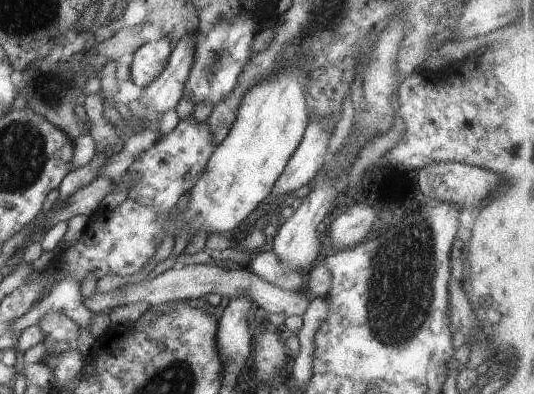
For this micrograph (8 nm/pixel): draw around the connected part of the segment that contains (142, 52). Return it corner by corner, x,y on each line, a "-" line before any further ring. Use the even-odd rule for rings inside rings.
168,37
140,46
133,53
129,79
143,89
147,88
164,71
172,50

